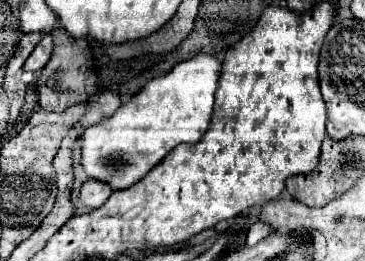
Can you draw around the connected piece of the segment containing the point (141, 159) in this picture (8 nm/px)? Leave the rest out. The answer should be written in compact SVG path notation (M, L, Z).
M195 55L177 63L169 73L151 79L139 93L97 125L85 127L79 135L81 167L89 179L111 185L113 191L129 189L139 183L175 145L197 143L211 125L213 95L221 59Z

